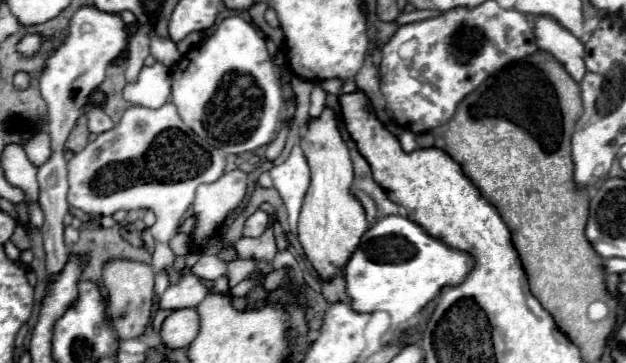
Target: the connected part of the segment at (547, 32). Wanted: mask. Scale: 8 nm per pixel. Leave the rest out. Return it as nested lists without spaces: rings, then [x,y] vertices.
[[[540,16],[536,18],[534,32],[538,38],[538,46],[548,50],[574,78],[574,82],[582,82],[586,64],[584,64],[584,44],[572,36],[566,28],[562,28],[556,20]]]

